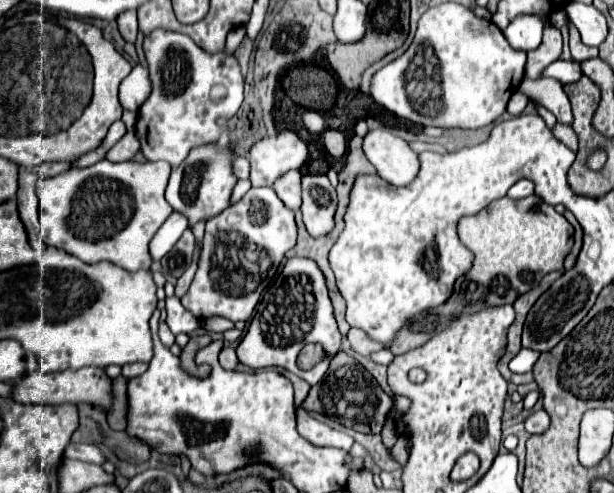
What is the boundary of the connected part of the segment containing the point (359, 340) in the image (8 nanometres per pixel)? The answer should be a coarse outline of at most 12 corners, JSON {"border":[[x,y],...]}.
{"border":[[351,329],[349,339],[353,351],[363,357],[381,349],[369,341],[359,329]]}

